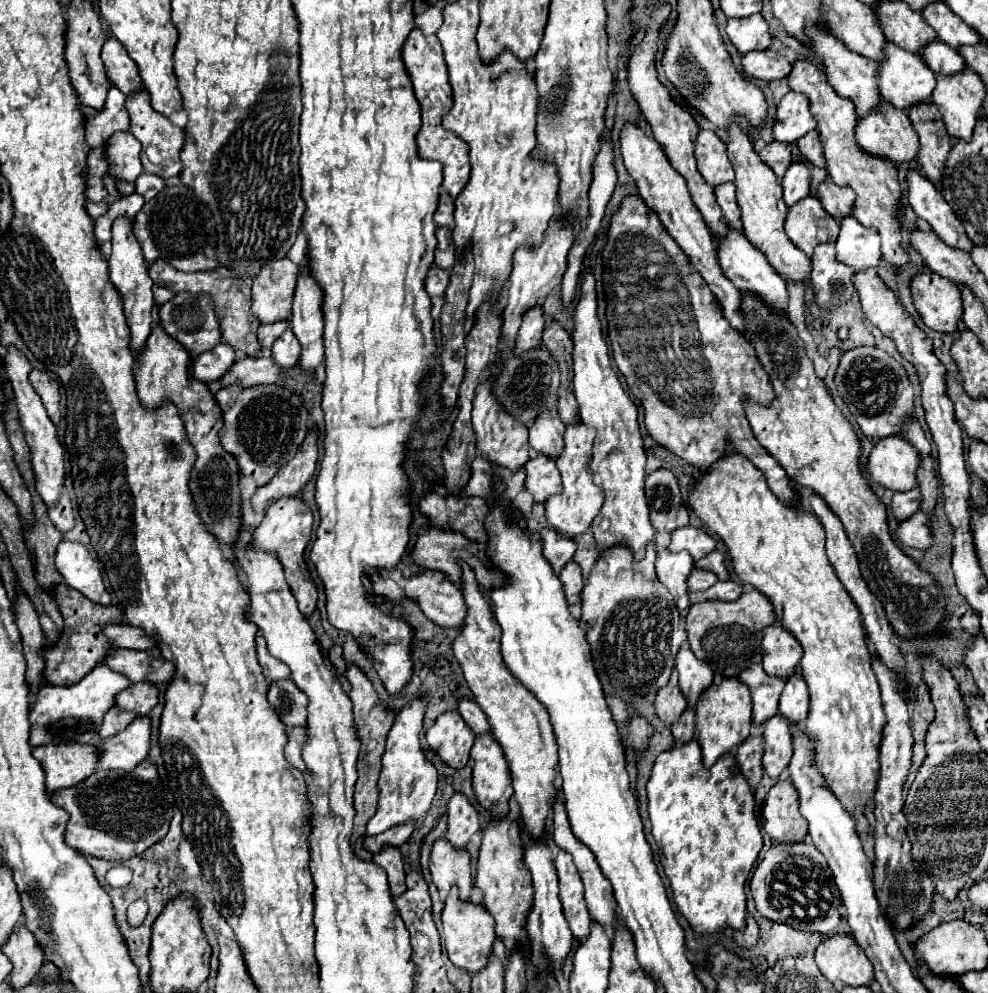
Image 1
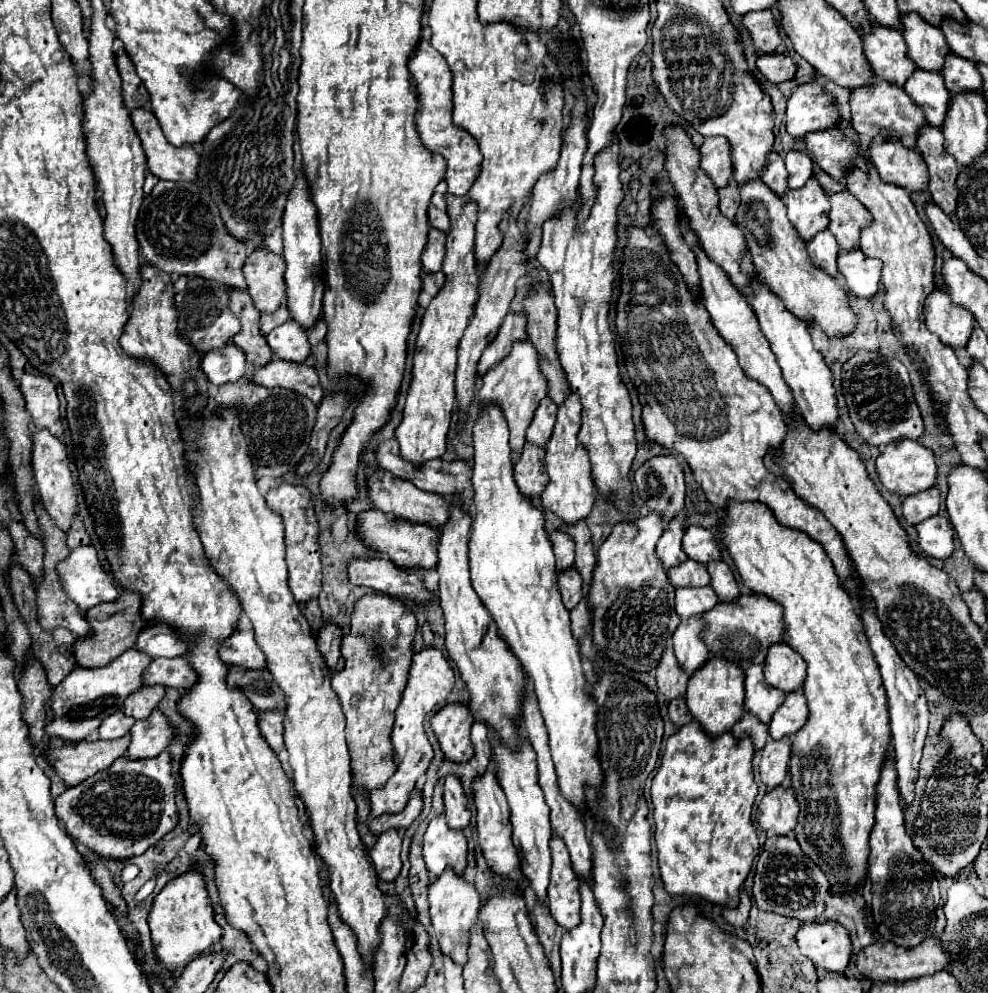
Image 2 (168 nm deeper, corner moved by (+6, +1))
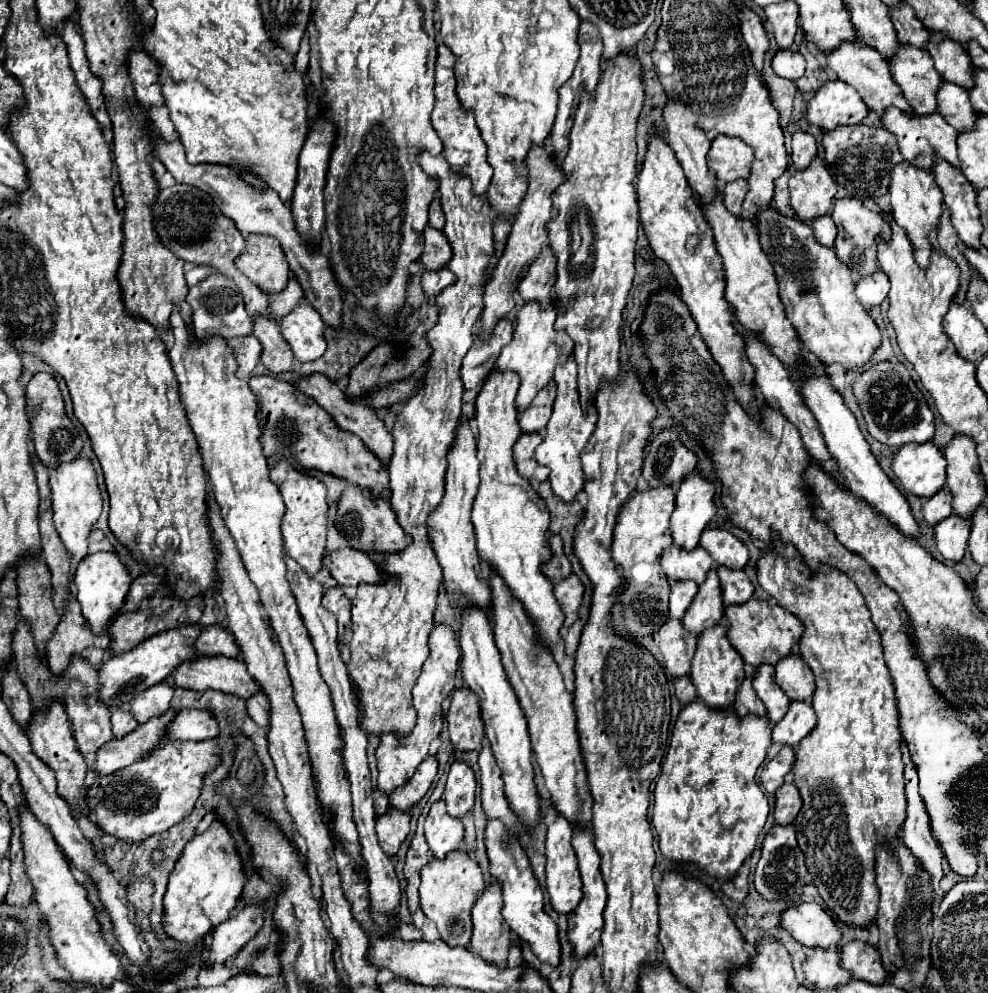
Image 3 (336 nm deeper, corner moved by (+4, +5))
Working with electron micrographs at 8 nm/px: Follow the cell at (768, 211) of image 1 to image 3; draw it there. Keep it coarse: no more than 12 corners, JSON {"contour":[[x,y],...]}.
{"contour":[[757,216],[805,350],[863,368],[881,332],[811,226]]}

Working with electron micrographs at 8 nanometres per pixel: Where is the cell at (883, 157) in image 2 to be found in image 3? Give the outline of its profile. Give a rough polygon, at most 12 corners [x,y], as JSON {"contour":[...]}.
{"contour":[[909,162],[891,172],[893,218],[929,268],[943,194]]}

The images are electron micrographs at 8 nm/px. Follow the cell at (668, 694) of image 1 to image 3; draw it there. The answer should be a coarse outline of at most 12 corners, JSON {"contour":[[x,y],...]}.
{"contour":[[669,618],[659,630],[665,668],[687,676],[697,636]]}

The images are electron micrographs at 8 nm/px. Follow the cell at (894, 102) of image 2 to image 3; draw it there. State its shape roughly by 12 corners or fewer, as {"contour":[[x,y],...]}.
{"contour":[[889,108],[881,124],[903,158],[931,170],[937,158],[959,168],[959,132],[939,114]]}

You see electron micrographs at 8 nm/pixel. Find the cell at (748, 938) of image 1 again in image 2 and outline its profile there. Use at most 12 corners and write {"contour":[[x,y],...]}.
{"contour":[[745,890],[735,910],[725,908],[729,924],[743,928],[749,918],[751,900]]}

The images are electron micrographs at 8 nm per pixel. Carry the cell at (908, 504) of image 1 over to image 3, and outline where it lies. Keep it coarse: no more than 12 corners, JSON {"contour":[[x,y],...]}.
{"contour":[[949,490],[925,500],[923,514],[931,526],[953,514]]}

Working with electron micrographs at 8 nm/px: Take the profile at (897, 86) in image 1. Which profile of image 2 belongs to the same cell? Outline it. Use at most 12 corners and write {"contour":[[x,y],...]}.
{"contour":[[915,68],[903,90],[931,126],[943,124],[951,94],[939,72]]}

